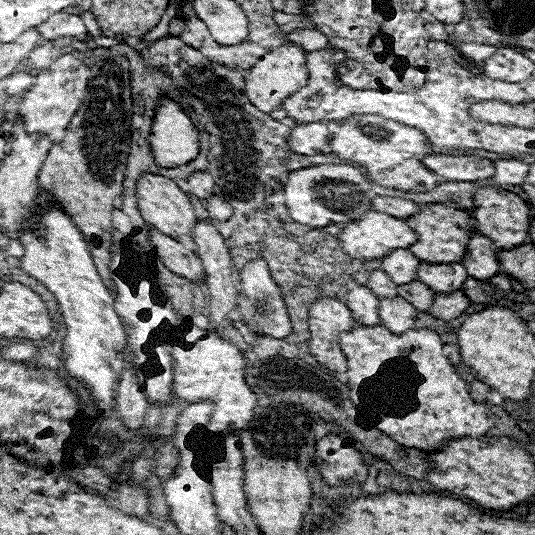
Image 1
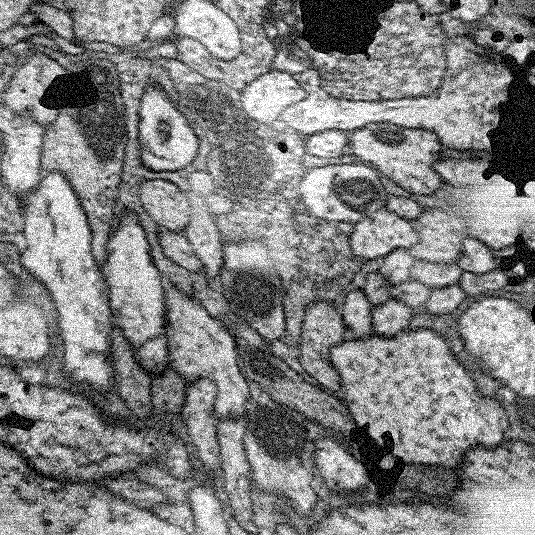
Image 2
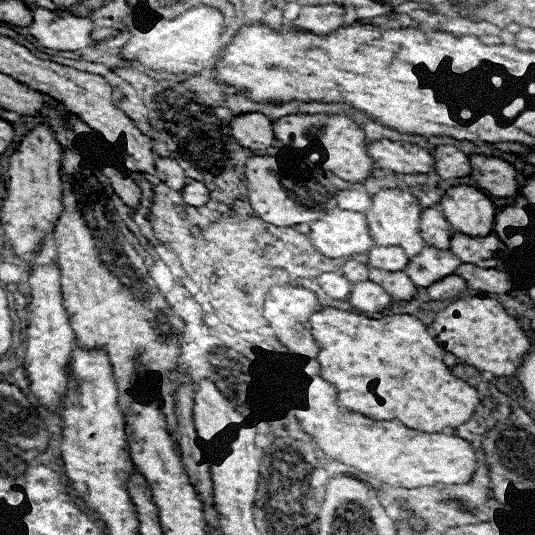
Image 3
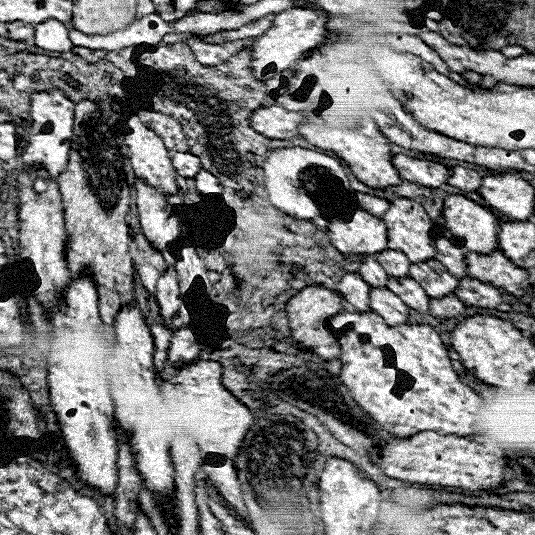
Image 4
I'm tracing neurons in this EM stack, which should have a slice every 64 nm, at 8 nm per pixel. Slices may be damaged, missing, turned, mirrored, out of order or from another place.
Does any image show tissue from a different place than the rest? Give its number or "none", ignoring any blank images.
none

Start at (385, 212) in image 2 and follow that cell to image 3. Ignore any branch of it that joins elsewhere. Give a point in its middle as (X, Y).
(344, 233)

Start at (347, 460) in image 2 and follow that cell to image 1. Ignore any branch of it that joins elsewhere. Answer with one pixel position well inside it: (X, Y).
(341, 465)

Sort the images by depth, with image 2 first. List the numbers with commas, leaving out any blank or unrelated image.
2, 1, 4, 3

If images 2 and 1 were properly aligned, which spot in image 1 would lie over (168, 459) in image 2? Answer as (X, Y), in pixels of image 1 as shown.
(156, 458)

